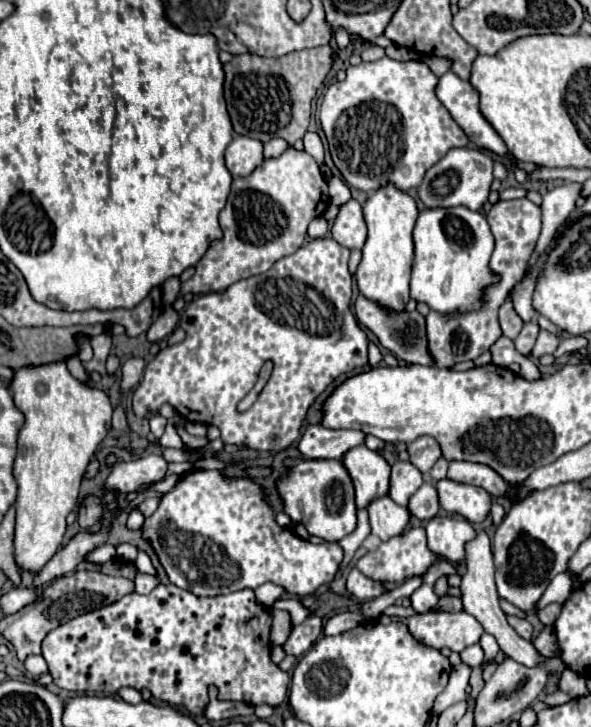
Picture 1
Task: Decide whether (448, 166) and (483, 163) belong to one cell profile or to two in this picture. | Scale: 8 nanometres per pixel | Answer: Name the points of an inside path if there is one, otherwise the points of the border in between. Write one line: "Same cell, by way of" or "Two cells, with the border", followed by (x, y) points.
Same cell, by way of (470, 155)

